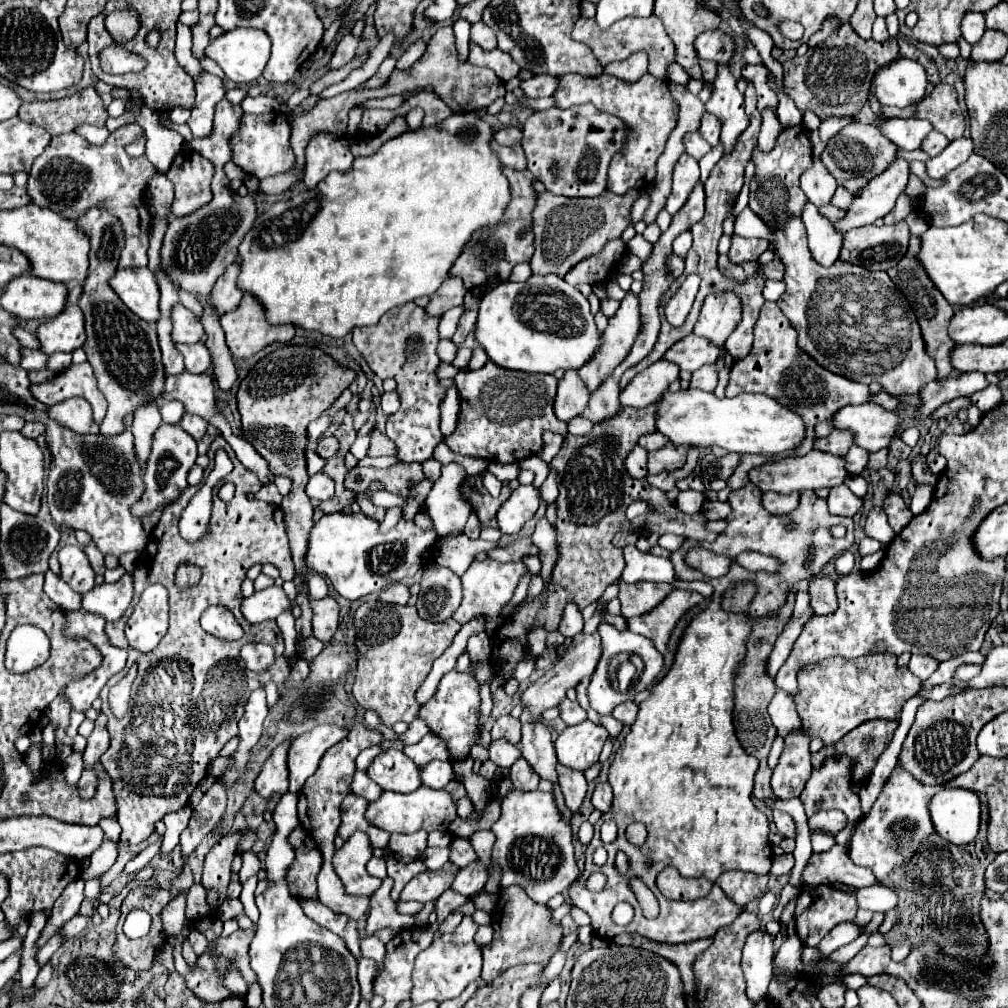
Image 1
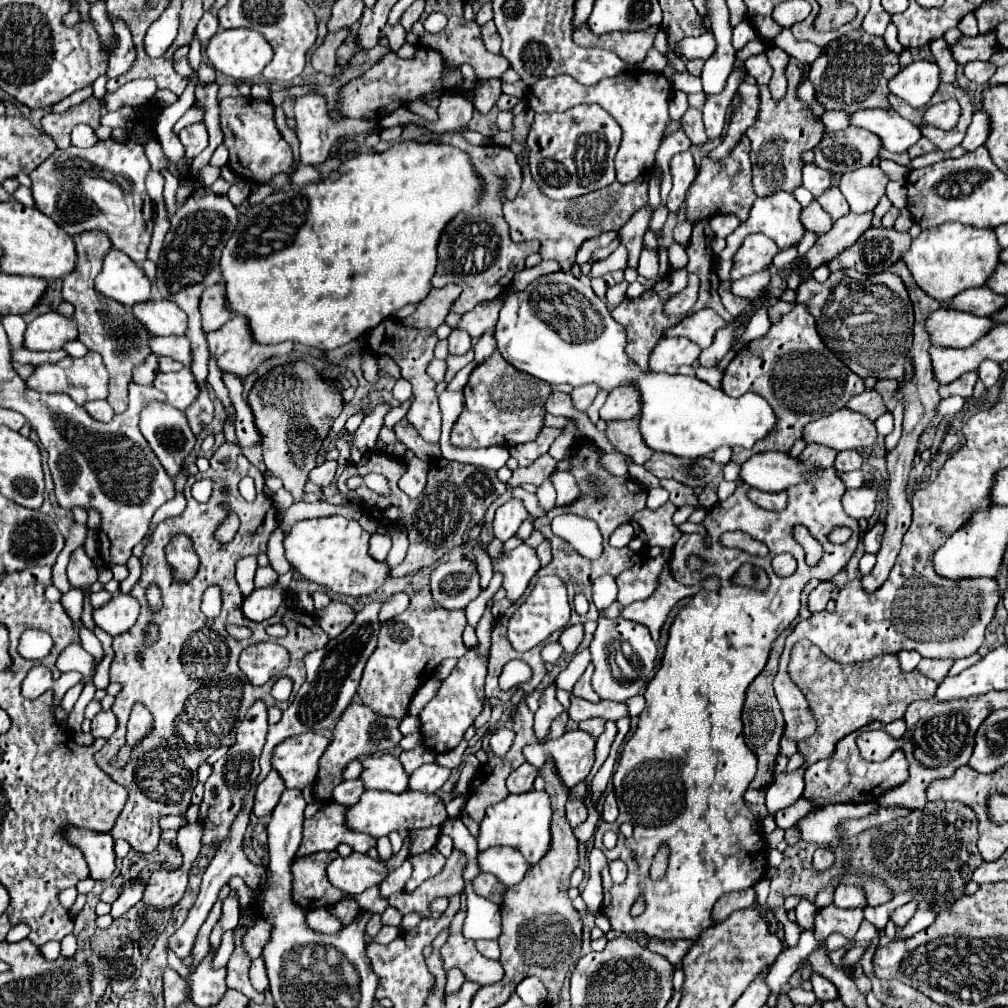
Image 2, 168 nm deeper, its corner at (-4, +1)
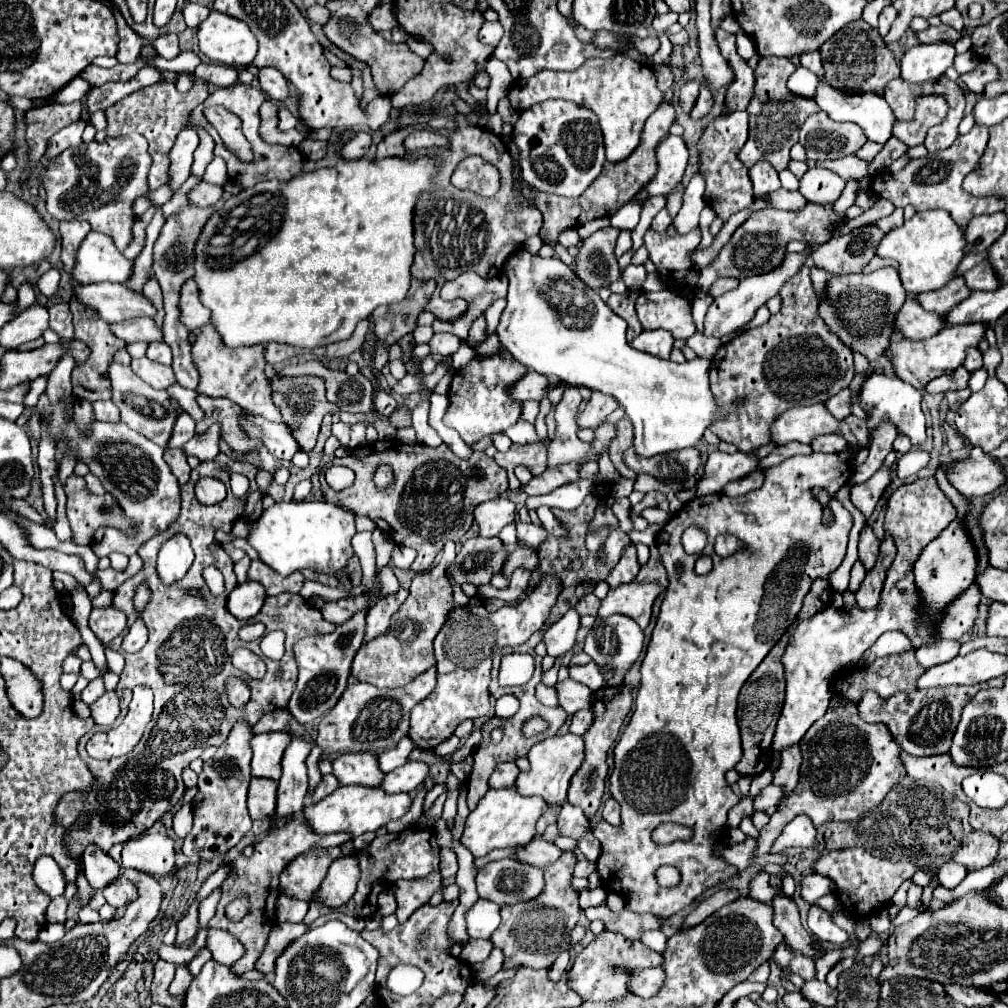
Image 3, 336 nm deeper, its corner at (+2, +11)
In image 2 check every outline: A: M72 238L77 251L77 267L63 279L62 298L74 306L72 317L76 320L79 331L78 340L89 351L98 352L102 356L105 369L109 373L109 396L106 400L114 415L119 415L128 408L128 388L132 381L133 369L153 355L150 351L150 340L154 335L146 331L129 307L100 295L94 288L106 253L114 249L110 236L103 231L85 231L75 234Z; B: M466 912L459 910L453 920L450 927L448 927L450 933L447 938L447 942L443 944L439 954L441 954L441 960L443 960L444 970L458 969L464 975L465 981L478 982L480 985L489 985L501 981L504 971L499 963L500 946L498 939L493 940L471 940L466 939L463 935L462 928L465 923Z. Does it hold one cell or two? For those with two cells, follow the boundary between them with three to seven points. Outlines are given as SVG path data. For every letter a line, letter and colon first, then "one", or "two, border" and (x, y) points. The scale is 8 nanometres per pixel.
A: one
B: two, border (475, 941), (475, 947), (483, 955), (497, 960)

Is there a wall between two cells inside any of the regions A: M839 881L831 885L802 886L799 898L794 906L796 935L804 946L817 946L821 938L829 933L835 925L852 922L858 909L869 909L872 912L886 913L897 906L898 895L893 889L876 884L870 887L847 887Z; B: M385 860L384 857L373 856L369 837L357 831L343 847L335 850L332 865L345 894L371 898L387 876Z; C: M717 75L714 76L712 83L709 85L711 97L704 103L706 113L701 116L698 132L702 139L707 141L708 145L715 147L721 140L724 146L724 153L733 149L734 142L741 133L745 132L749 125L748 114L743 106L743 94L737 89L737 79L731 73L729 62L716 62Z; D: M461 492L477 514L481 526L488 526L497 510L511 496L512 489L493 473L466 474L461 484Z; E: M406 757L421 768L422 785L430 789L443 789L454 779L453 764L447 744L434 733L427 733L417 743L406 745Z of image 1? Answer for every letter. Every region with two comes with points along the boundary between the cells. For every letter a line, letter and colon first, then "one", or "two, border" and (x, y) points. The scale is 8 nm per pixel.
A: two, border (832, 883), (834, 888), (849, 893), (856, 901), (858, 908)
B: two, border (373, 857), (366, 863), (365, 868), (370, 874), (377, 876), (381, 880)
C: two, border (706, 112), (710, 112), (720, 122), (720, 139)
D: two, border (483, 473), (483, 486), (492, 495), (499, 493), (503, 483)
E: two, border (450, 760), (433, 759), (421, 768)

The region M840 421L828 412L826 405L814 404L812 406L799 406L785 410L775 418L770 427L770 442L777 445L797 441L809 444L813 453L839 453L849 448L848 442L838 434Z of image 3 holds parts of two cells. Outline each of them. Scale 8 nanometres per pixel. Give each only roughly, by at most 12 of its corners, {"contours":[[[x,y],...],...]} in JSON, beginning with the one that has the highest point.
{"contours":[[[826,405],[785,410],[770,427],[770,442],[809,444],[838,433]],[[823,434],[809,443],[813,453],[849,448],[841,434]]]}

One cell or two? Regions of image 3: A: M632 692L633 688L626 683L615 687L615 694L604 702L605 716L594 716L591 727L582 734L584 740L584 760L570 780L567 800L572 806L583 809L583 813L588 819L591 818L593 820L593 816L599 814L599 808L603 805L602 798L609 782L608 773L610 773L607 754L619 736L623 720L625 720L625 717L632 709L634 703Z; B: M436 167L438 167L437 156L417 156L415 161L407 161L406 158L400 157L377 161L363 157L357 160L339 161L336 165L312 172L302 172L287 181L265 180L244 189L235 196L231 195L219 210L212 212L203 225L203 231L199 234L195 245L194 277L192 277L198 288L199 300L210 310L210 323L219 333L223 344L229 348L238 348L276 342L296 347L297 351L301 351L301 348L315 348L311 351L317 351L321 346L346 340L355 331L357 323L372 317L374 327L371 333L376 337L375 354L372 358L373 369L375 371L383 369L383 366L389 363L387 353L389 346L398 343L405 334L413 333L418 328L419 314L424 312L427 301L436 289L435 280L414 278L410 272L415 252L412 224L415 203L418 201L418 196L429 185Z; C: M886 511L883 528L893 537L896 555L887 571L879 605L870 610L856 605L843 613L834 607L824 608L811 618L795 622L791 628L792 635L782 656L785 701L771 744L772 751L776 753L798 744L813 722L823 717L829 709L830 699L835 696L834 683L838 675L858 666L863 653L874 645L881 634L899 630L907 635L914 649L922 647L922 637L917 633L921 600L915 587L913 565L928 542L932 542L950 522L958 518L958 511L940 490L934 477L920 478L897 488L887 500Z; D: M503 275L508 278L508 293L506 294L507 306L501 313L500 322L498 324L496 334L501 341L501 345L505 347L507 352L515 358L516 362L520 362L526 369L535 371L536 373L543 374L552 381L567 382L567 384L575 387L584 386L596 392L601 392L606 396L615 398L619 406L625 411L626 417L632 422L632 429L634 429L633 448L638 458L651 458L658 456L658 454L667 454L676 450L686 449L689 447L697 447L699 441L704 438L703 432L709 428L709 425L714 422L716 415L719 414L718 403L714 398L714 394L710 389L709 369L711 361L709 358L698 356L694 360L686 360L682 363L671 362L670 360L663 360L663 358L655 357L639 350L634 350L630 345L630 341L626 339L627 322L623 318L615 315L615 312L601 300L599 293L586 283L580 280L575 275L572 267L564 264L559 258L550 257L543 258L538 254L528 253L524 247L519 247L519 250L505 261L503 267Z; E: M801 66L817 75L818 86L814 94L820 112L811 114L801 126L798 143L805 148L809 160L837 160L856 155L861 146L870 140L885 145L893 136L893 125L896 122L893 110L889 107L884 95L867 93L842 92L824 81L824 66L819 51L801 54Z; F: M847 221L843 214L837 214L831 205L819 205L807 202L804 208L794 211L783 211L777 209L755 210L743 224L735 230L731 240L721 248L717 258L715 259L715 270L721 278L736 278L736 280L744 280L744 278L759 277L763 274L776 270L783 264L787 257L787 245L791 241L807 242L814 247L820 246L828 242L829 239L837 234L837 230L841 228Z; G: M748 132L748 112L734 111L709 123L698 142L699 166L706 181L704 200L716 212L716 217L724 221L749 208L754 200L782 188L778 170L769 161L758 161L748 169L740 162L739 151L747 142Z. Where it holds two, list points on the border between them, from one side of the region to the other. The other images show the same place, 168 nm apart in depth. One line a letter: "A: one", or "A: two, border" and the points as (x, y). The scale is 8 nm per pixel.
A: one
B: two, border (412, 277), (409, 281), (408, 290), (400, 301), (378, 306), (371, 313), (372, 316)
C: one
D: one
E: two, border (820, 111), (825, 112), (836, 121), (852, 121), (859, 127), (867, 140)
F: one
G: two, border (748, 169), (748, 178), (751, 182), (755, 199)

